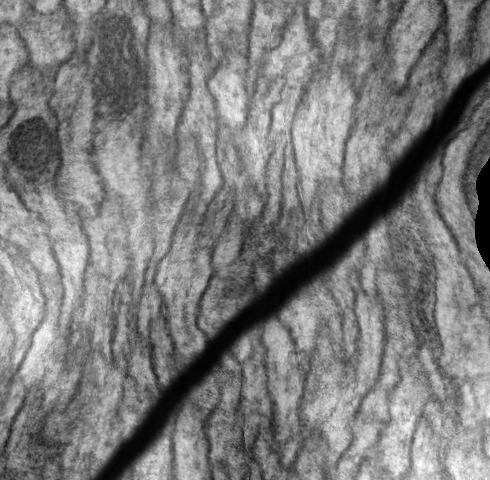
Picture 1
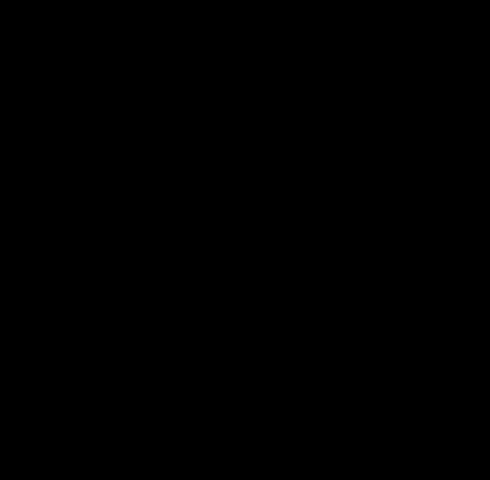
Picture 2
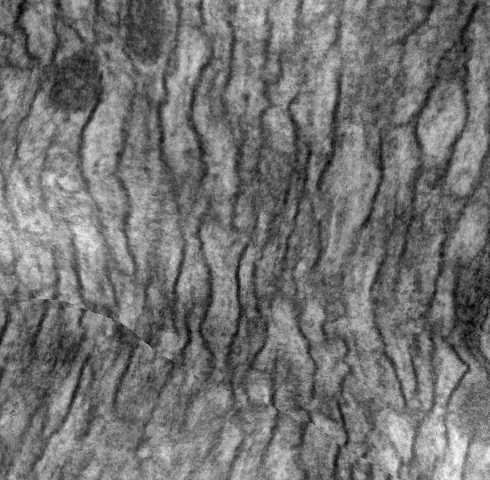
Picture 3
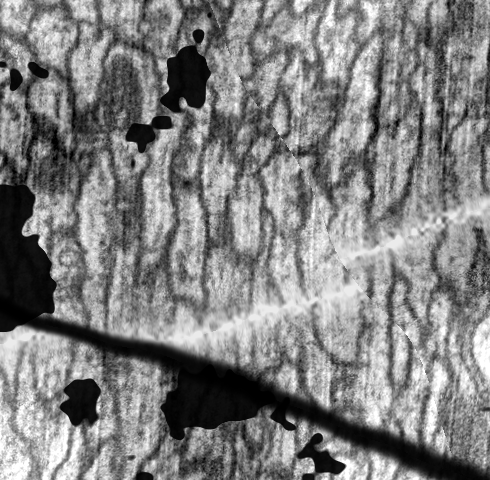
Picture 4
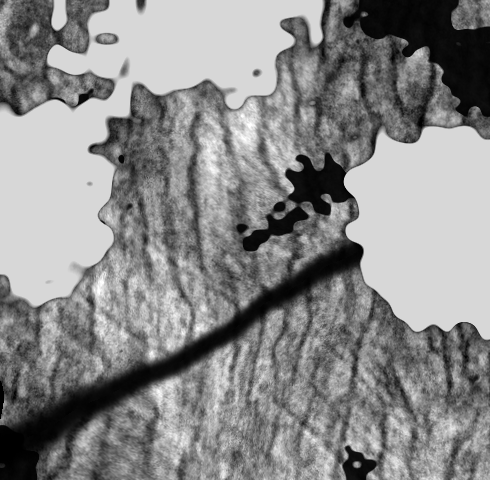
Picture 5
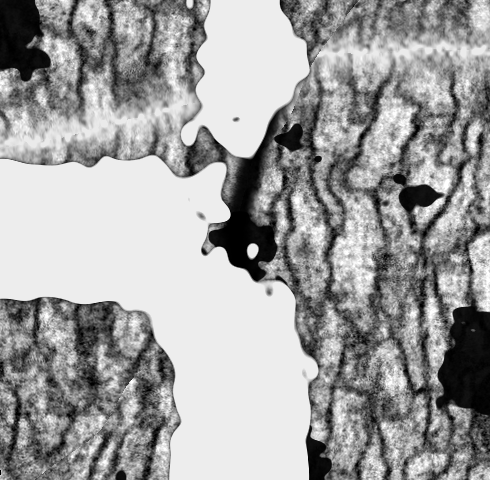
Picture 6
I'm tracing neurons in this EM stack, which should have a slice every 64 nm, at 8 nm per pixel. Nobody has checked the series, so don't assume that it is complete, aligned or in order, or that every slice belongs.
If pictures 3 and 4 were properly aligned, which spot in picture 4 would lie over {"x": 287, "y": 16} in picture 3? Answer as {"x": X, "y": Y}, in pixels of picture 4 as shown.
{"x": 244, "y": 40}

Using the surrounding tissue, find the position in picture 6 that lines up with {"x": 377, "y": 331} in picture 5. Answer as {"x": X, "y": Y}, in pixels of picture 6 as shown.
{"x": 351, "y": 375}

